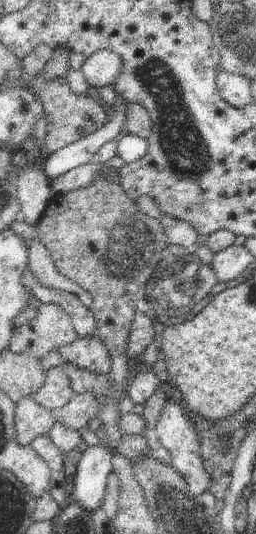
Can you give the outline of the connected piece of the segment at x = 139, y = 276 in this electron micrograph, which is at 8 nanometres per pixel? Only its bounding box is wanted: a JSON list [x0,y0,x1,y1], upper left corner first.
[36,162,168,433]

